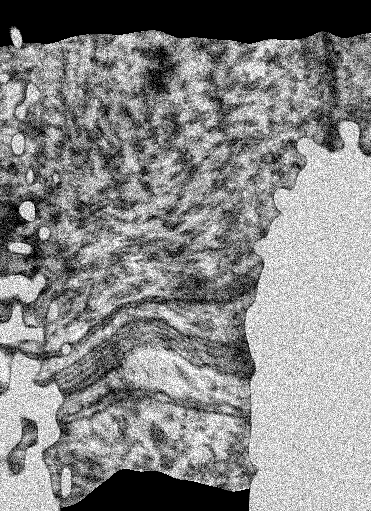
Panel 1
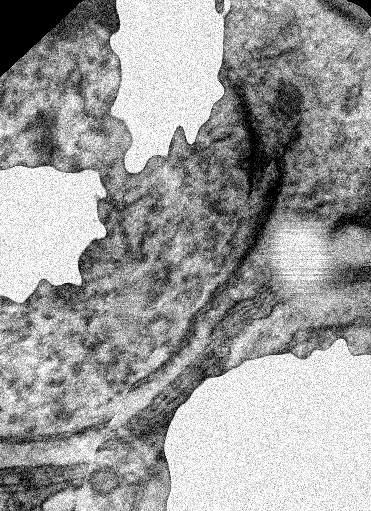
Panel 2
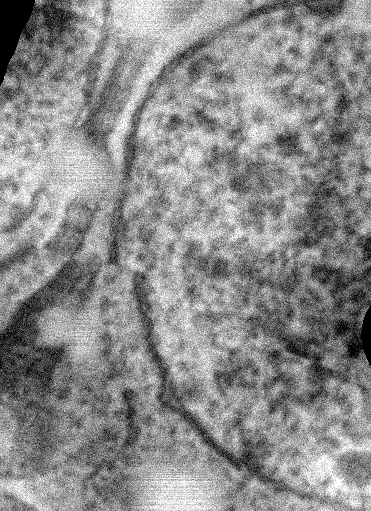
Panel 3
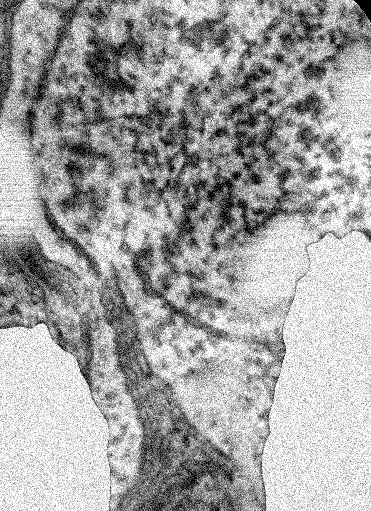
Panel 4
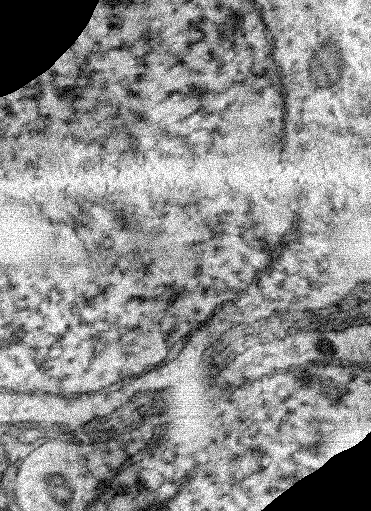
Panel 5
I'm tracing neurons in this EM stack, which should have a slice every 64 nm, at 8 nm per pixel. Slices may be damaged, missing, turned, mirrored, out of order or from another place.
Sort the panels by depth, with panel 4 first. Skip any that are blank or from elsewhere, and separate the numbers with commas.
4, 5, 3, 2, 1

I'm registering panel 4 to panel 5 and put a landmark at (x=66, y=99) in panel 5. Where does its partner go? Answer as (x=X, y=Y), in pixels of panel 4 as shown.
(x=349, y=141)

